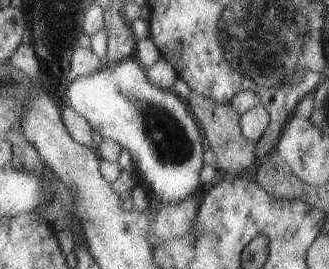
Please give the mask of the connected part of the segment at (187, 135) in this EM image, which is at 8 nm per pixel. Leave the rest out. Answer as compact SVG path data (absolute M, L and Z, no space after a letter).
M135 56L113 65L102 66L91 75L71 80L65 95L66 104L84 118L102 139L113 140L120 148L125 148L129 152L136 184L141 185L156 204L178 202L202 188L199 172L204 166L202 163L204 148L194 120L188 114L184 101L174 92L161 91L146 80L143 66Z

